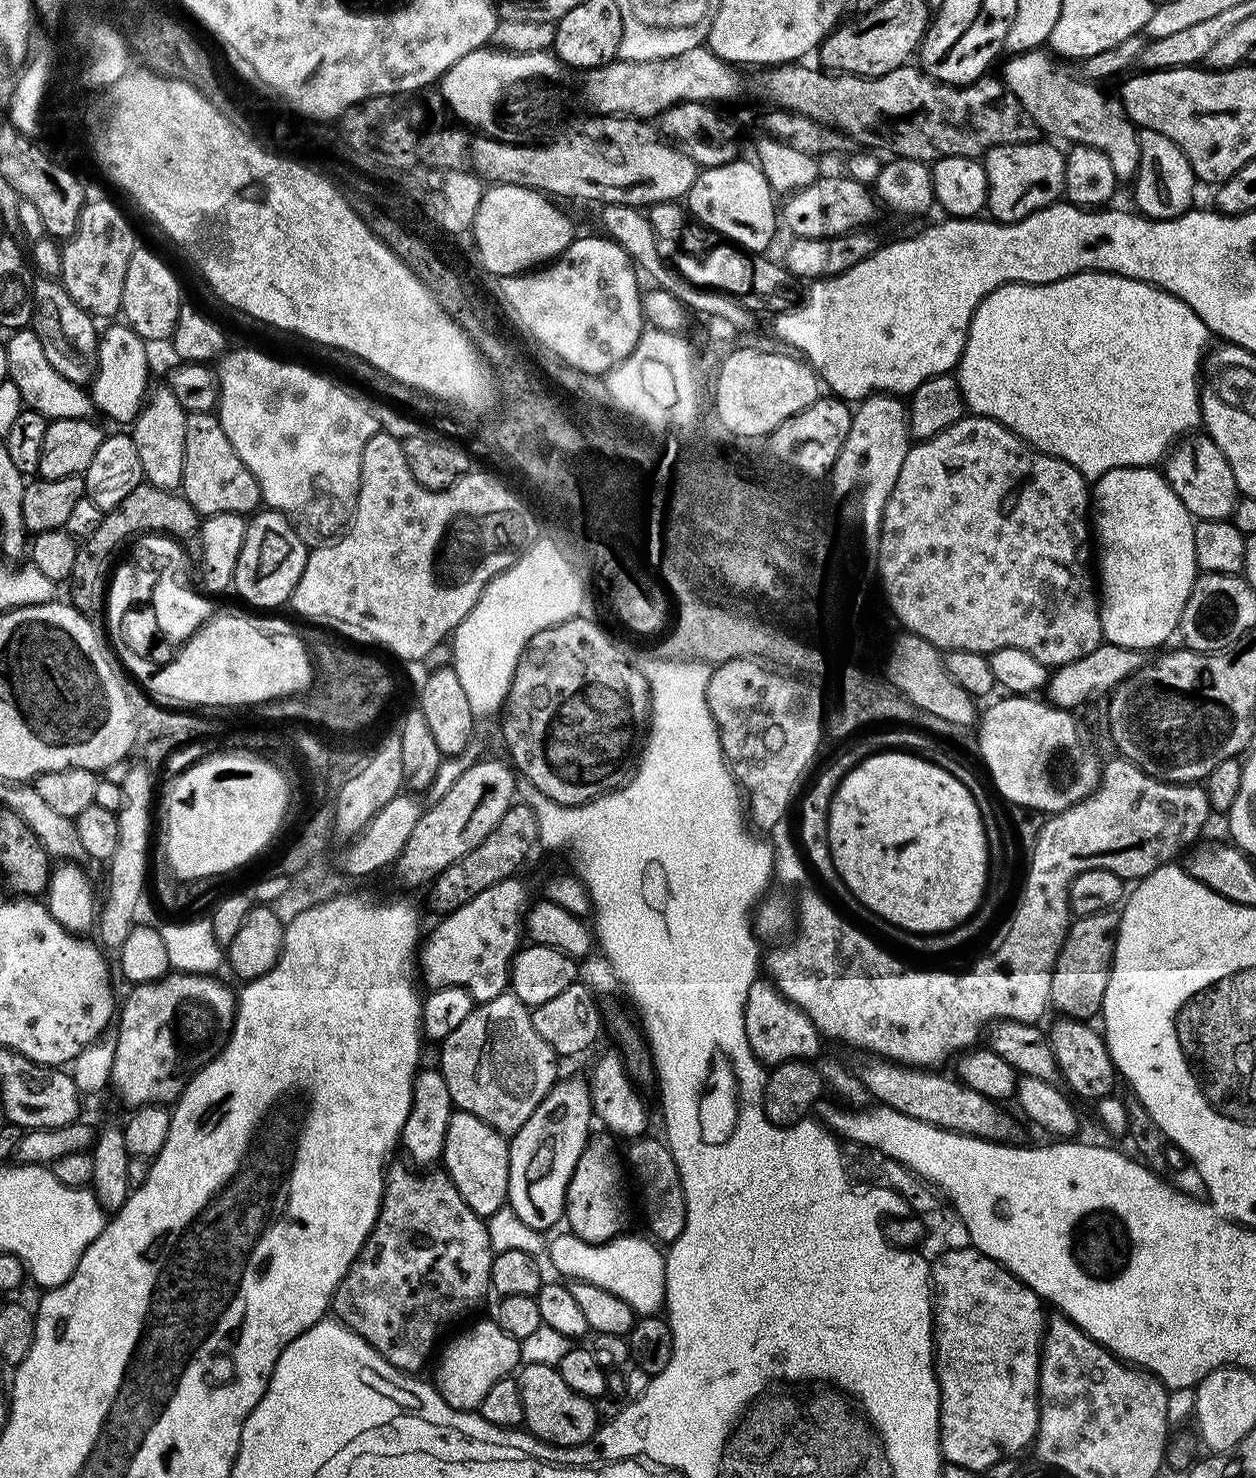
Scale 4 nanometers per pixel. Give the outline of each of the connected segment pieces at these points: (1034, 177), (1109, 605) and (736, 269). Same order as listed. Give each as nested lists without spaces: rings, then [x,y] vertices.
[[[1039,139],[1028,144],[1003,144],[984,153],[982,163],[988,183],[986,212],[999,224],[1017,224],[1064,196],[1065,153],[1059,152],[1052,144],[1044,143]]]
[[[1155,467],[1115,468],[1106,474],[1095,477],[1094,487],[1090,492],[1090,520],[1094,525],[1095,539],[1098,541],[1098,580],[1102,585],[1100,625],[1104,631],[1104,640],[1118,646],[1145,650],[1144,648],[1156,648],[1159,644],[1166,643],[1172,635],[1175,637],[1180,627],[1184,607],[1190,598],[1192,587],[1195,586],[1198,575],[1196,555],[1194,554],[1194,530],[1196,529],[1194,517],[1186,510],[1186,506],[1182,506],[1178,494],[1174,494],[1174,490],[1168,485],[1167,480]]]
[[[675,201],[651,205],[647,211],[646,217],[651,226],[658,234],[663,232],[674,238],[677,234],[682,233],[682,242],[680,252],[676,256],[674,266],[681,277],[687,282],[692,283],[693,287],[704,290],[713,290],[724,293],[728,296],[742,298],[740,296],[749,295],[752,291],[752,259],[743,251],[736,248],[735,245],[720,242],[720,245],[712,248],[706,248],[704,241],[710,237],[709,231],[699,223],[691,222],[684,229],[684,216],[686,217],[683,207]]]

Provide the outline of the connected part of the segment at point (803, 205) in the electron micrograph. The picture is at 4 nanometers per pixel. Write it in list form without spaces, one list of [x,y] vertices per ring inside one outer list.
[[[847,174],[821,175],[810,186],[791,193],[778,212],[779,219],[801,240],[827,240],[830,236],[843,236],[845,232],[859,229],[878,209],[873,193],[865,185]]]

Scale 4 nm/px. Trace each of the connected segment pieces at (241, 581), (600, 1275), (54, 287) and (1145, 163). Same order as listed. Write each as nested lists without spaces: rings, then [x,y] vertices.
[[[257,511],[247,525],[242,554],[238,554],[234,592],[256,608],[287,605],[298,578],[302,578],[302,570],[308,561],[309,545],[283,512]]]
[[[566,1234],[549,1243],[547,1255],[552,1255],[552,1264],[572,1280],[586,1282],[605,1288],[610,1294],[622,1298],[641,1317],[656,1316],[661,1311],[664,1298],[664,1256],[655,1248],[651,1239],[643,1240],[640,1236],[617,1234],[602,1244],[589,1244],[582,1238]]]
[[[40,278],[32,286],[32,323],[34,334],[38,334],[38,342],[42,342],[42,351],[46,358],[62,378],[84,386],[92,379],[96,371],[96,345],[98,343],[97,321],[93,319],[64,289],[56,278]]]
[[[1163,130],[1145,131],[1140,138],[1140,164],[1136,167],[1136,204],[1150,220],[1176,220],[1193,207],[1198,181],[1179,145]]]

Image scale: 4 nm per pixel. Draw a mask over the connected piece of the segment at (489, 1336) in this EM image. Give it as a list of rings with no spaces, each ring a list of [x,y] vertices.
[[[495,1319],[480,1320],[473,1328],[465,1330],[461,1336],[456,1336],[448,1345],[439,1353],[436,1364],[436,1380],[434,1379],[434,1387],[438,1394],[445,1399],[447,1406],[452,1406],[454,1410],[475,1413],[480,1407],[482,1398],[486,1398],[486,1394],[490,1394],[490,1386],[494,1386],[494,1382],[509,1379],[521,1367],[520,1359],[520,1341],[515,1340],[510,1334],[506,1334],[506,1330],[502,1330]]]

